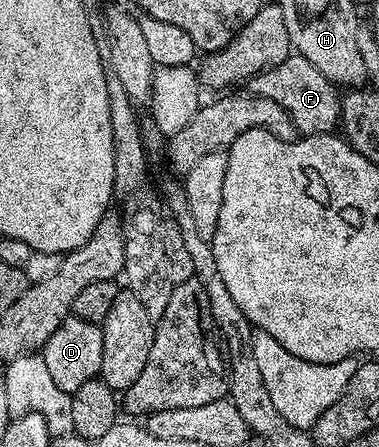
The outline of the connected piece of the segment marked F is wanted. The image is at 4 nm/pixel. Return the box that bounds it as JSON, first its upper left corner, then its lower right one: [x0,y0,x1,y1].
[251,54,341,136]

